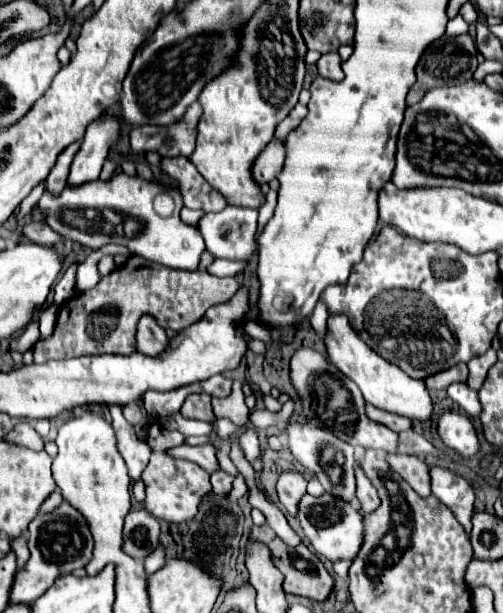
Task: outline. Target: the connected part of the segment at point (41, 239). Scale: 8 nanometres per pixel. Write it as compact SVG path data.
M30 221L30 223L24 227L24 235L26 235L30 241L34 241L34 243L38 243L38 245L42 245L42 247L54 247L54 245L58 245L58 243L64 241L64 237L62 237L62 235L56 235L56 233L52 231L52 227L48 227L46 223L34 223L34 221Z

